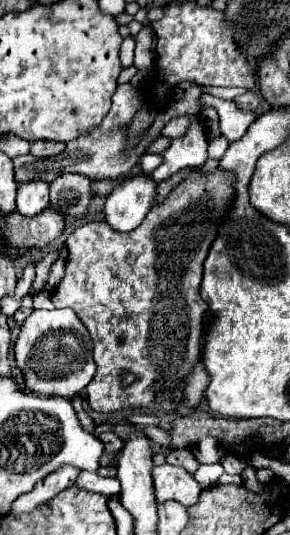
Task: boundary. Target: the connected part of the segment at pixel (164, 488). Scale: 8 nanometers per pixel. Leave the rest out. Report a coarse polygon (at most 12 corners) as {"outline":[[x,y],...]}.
{"outline":[[169,463],[153,467],[155,499],[189,507],[201,485]]}

